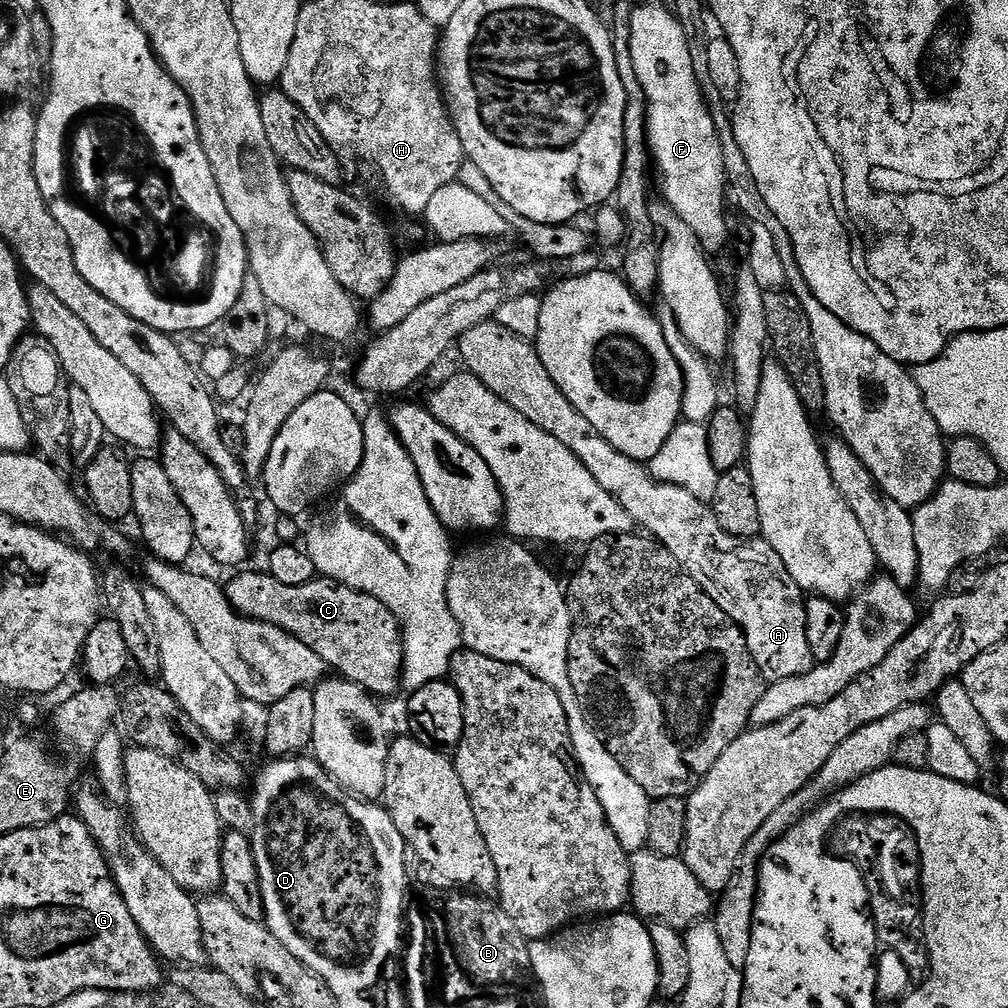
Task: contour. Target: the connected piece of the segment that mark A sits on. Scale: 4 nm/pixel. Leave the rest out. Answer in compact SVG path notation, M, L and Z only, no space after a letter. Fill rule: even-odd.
M495 319L474 326L474 330L466 330L466 334L462 334L458 341L459 348L465 366L480 379L479 383L483 387L493 392L502 402L514 406L514 410L518 410L522 418L530 418L534 426L558 438L558 442L562 442L562 446L573 452L582 466L586 466L586 470L594 474L594 482L598 482L598 486L609 492L620 503L622 510L630 514L633 525L640 527L641 524L644 527L641 529L647 535L659 540L666 550L670 550L670 554L674 554L674 558L678 558L690 578L694 578L694 582L698 582L698 586L702 586L702 590L710 594L710 598L714 598L714 602L718 602L718 606L722 606L726 615L744 632L750 654L765 681L804 676L809 672L814 661L810 654L810 642L806 642L806 594L800 589L798 582L790 578L786 562L782 562L782 558L774 554L766 541L762 538L743 540L726 534L726 530L718 526L718 518L712 512L711 503L699 500L694 494L690 494L690 490L682 490L682 486L663 484L661 480L652 477L651 471L641 461L626 458L626 454L614 450L614 446L610 446L610 442L598 435L594 426L590 426L590 422L586 422L586 418L582 418L582 414L574 410L566 394L558 390L546 366L542 366L542 358L535 347L518 334L502 327Z

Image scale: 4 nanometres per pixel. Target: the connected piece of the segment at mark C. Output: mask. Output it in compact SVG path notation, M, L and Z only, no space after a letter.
M240 572L226 584L228 601L241 616L277 624L286 634L306 642L333 673L353 680L373 697L392 696L402 688L404 634L400 623L378 598L333 580L315 578L302 586L286 586L262 572Z

